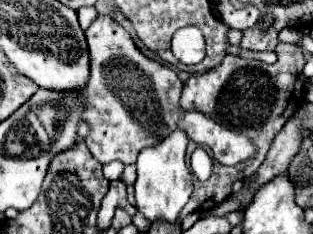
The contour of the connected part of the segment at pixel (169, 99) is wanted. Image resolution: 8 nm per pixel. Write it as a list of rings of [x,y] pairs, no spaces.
[[[98,16],[86,30],[86,40],[90,50],[90,82],[82,120],[90,126],[84,142],[96,160],[102,164],[112,160],[134,164],[140,150],[158,144],[176,128],[184,130],[190,142],[212,148],[214,160],[224,166],[256,158],[256,146],[248,136],[224,128],[202,112],[180,108],[182,82],[176,72],[146,58],[116,20]]]

